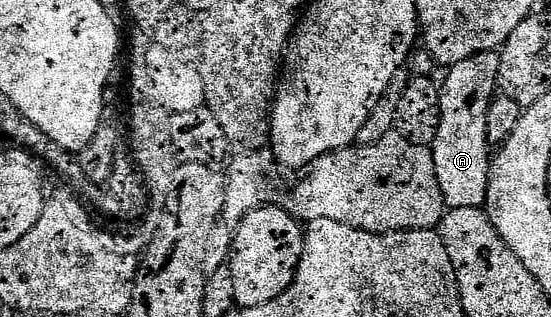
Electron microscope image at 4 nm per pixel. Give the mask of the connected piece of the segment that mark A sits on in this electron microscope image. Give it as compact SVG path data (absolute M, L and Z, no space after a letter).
M497 51L481 52L464 62L449 65L446 81L440 87L440 126L436 130L436 138L432 145L434 165L436 166L436 182L440 182L440 194L444 198L447 209L486 207L490 166L492 163L492 145L486 141L488 134L488 106L499 91L498 75L500 74L500 58Z

